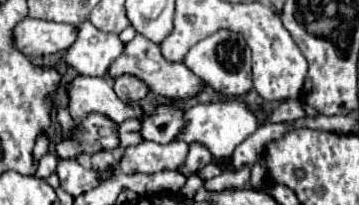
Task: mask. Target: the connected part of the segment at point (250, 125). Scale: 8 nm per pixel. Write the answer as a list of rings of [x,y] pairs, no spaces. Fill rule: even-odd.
[[[229,99],[229,101],[217,101],[217,103],[207,103],[207,105],[195,105],[191,107],[185,117],[189,119],[187,127],[181,131],[181,139],[187,143],[203,143],[205,147],[209,147],[209,151],[213,153],[213,157],[229,157],[235,147],[239,143],[243,143],[243,139],[247,139],[249,135],[253,135],[259,127],[257,115],[255,111],[241,99]]]

